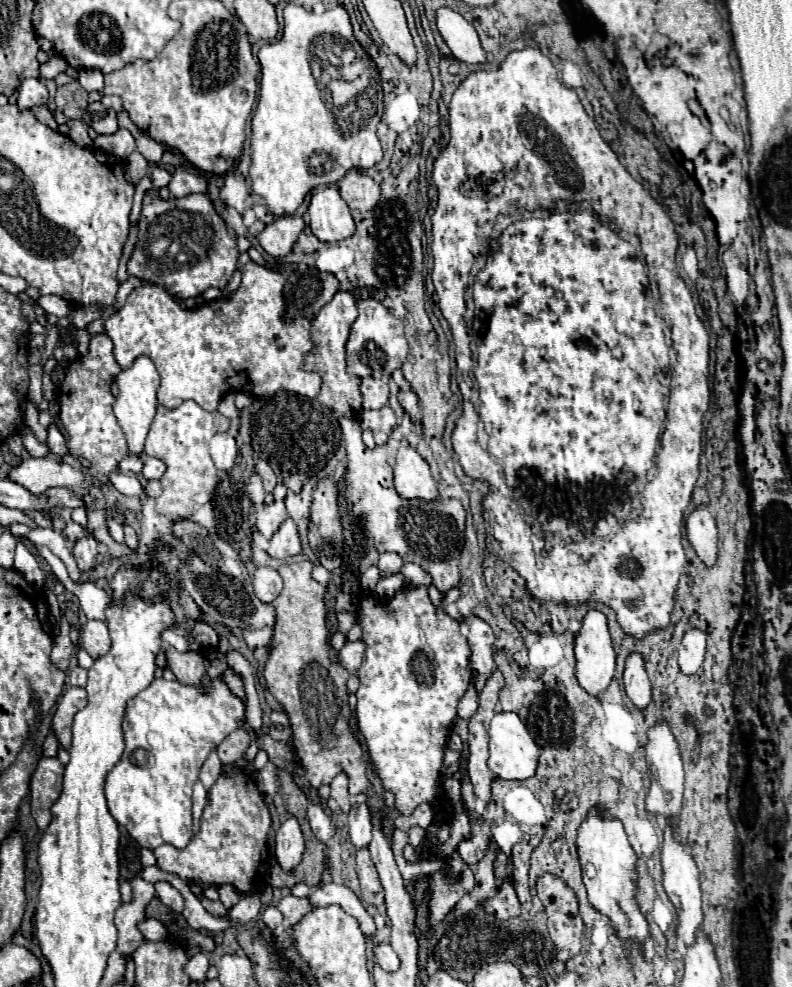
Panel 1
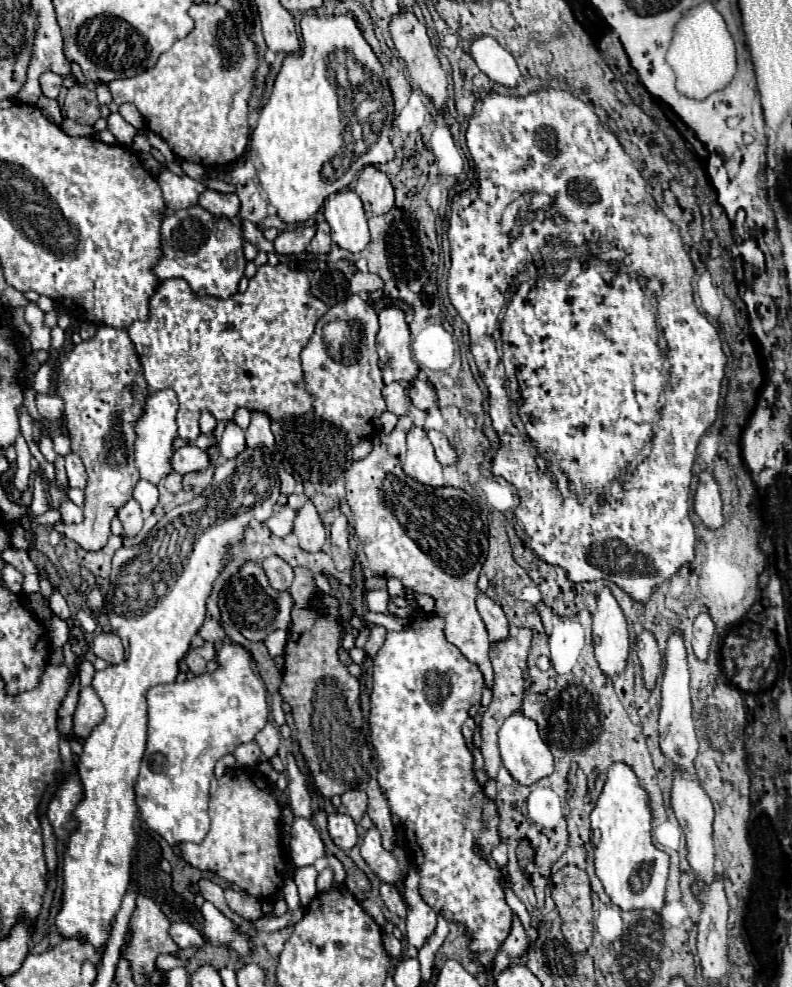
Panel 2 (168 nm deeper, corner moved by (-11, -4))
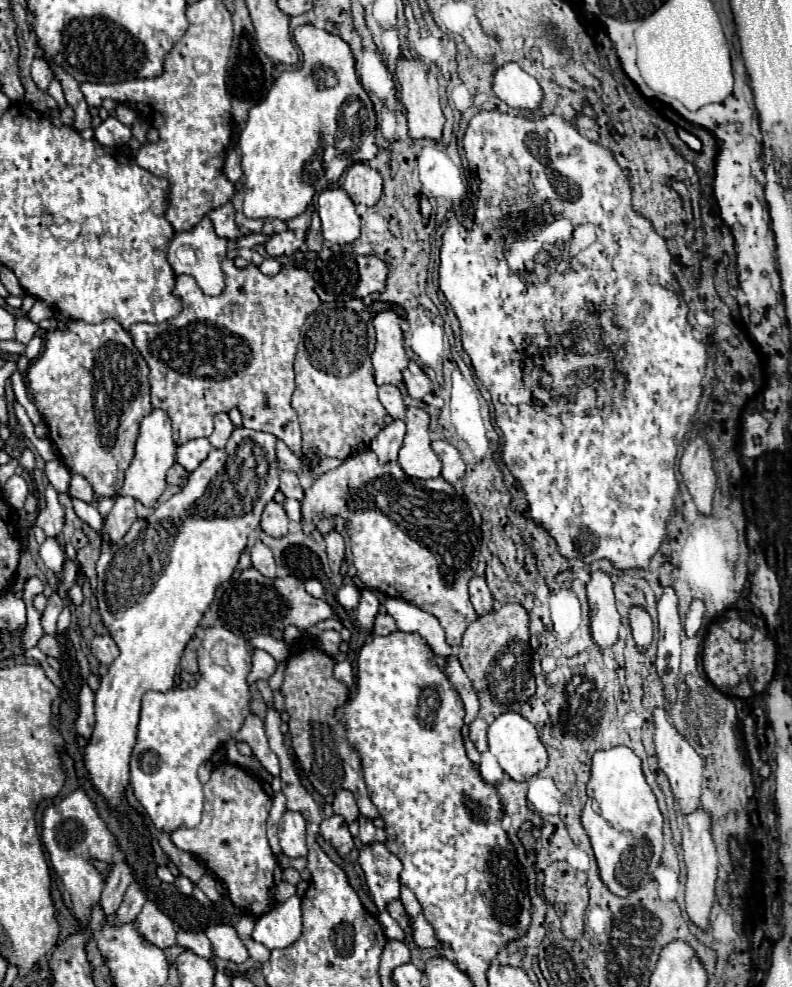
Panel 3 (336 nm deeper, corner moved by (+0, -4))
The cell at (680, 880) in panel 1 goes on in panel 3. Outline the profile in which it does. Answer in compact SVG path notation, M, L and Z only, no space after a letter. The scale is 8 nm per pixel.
M656 708L654 710L654 744L656 744L656 756L658 756L658 764L660 770L666 774L670 788L672 788L672 796L678 800L680 806L680 814L688 816L692 812L696 812L702 804L700 804L700 786L702 786L702 770L704 770L704 762L702 758L696 754L696 750L676 732L676 728L670 722L670 716L666 710Z

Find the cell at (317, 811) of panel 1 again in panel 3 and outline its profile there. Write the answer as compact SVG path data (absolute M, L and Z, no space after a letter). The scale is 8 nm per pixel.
M330 816L330 818L322 820L320 834L324 836L326 842L330 842L336 848L336 852L340 856L346 856L352 850L352 846L354 846L352 836L350 836L348 826L346 826L342 816Z

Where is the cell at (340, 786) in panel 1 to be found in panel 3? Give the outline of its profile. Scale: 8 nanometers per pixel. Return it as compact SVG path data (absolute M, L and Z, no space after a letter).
M340 790L340 792L334 796L332 806L334 806L334 814L344 816L344 820L346 820L348 824L354 822L354 820L360 816L358 806L356 806L356 800L354 800L352 792L348 792L348 790Z

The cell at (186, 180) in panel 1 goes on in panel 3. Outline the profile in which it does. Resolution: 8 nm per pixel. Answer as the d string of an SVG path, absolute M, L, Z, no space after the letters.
M226 202L214 210L208 212L208 218L212 220L214 224L214 230L220 238L226 238L226 240L236 240L240 236L238 232L238 226L234 222L234 208L232 208L232 202Z

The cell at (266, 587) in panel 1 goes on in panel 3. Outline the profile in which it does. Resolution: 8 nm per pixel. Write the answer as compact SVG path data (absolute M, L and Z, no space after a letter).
M260 540L254 542L254 546L250 548L252 552L252 566L266 578L276 578L276 564L274 564L274 556L272 550L268 546L264 546Z

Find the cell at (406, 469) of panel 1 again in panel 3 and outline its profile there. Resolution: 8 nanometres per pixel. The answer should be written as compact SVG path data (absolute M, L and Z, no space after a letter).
M420 408L406 410L406 436L398 452L400 468L420 480L430 480L440 476L440 460L430 448L428 436L428 414Z

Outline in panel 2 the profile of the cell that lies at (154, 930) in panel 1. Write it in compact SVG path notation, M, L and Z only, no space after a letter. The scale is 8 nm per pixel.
M177 922L177 924L173 924L171 930L169 930L169 934L171 934L171 938L175 940L175 944L177 944L179 948L189 948L189 946L201 948L201 946L207 944L205 938L203 938L203 934L201 934L197 928L193 928L191 924L187 924L187 922Z

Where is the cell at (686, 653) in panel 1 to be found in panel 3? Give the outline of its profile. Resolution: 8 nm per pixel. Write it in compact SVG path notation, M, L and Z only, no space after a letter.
M694 600L690 604L690 610L688 610L686 618L684 618L686 636L688 638L694 638L696 632L700 630L700 626L702 626L702 622L704 622L704 604L702 604L702 600Z

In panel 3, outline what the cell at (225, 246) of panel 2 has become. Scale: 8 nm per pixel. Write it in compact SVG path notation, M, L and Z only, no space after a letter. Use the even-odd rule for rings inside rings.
M202 218L192 230L186 230L186 232L176 232L174 234L174 238L172 238L172 242L170 242L170 248L168 248L168 262L170 262L170 266L172 266L172 270L174 270L174 274L178 276L178 274L188 274L188 276L192 276L196 282L198 282L198 286L200 286L200 290L204 292L204 294L208 294L208 296L220 296L220 292L224 290L224 272L222 272L222 260L226 258L226 248L228 248L228 242L224 240L224 238L220 238L220 236L216 236L216 232L214 232L214 228L212 228L212 222L210 222L210 218ZM186 244L194 244L192 248L194 248L194 264L184 264L180 258L178 258L178 250L182 248L182 246L186 246Z

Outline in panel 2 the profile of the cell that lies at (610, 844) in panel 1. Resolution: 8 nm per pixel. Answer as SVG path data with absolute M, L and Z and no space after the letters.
M613 762L607 770L603 792L591 812L591 830L595 844L595 872L605 886L611 902L621 910L651 908L661 912L665 902L665 882L669 874L669 856L651 842L649 794L641 786L633 768L625 762Z

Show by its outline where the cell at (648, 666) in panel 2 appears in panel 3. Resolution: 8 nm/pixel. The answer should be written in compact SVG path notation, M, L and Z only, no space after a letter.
M630 608L630 628L632 628L632 636L634 636L634 644L638 648L640 654L646 654L652 642L652 618L648 616L646 610L642 608Z

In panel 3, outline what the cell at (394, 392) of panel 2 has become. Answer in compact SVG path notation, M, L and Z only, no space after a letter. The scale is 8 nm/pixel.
M390 384L380 386L378 388L378 398L392 418L400 418L400 420L404 418L404 402L402 402L400 390L396 386L390 386Z

